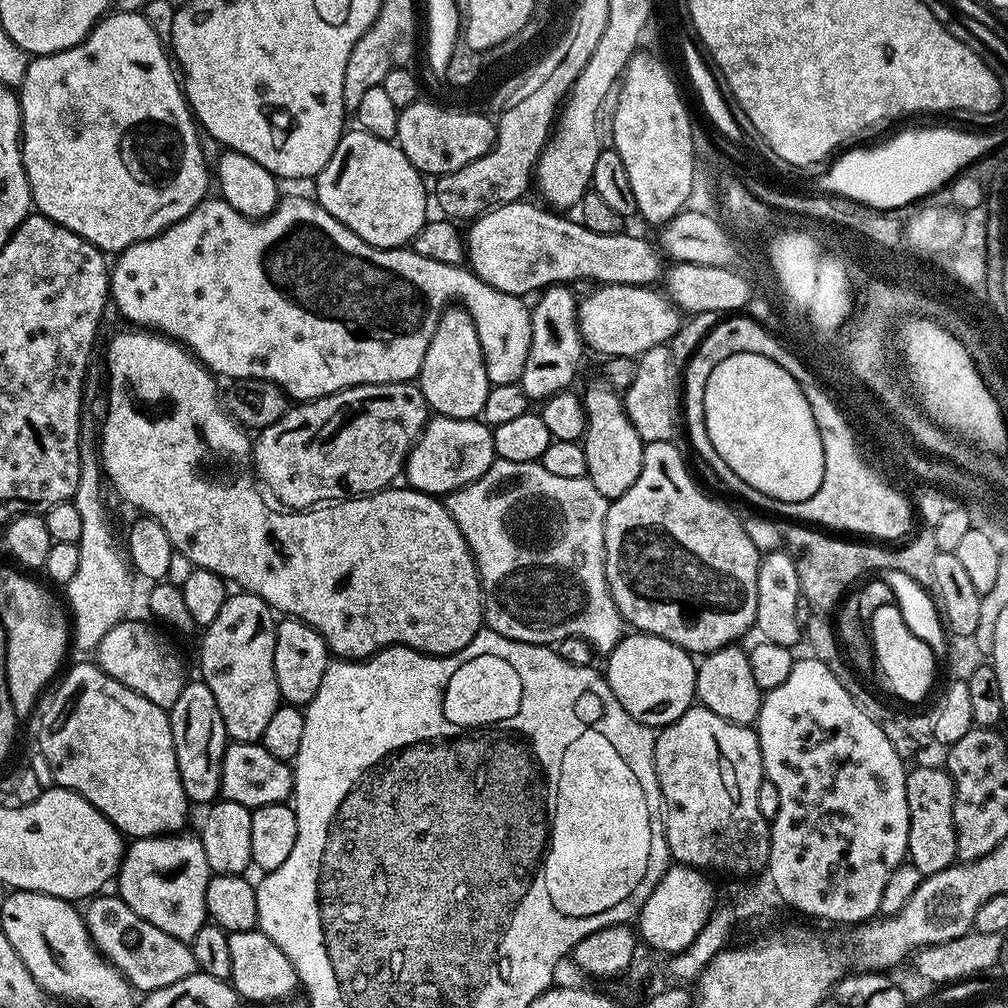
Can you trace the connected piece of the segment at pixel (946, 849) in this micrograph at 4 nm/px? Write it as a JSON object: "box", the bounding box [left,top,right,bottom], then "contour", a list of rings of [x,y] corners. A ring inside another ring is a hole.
{"box":[906,767,957,877],"contour":[[[943,767],[911,769],[906,782],[906,802],[910,818],[907,859],[918,866],[921,877],[938,874],[938,870],[957,863],[954,786],[947,771]]]}

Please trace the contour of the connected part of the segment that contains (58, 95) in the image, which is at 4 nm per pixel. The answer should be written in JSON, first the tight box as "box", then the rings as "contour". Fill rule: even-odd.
{"box":[18,11,210,254],"contour":[[[143,11],[115,12],[98,21],[87,38],[75,44],[73,48],[33,55],[29,59],[24,80],[18,86],[24,169],[28,184],[32,188],[35,211],[66,226],[66,230],[74,230],[74,234],[86,238],[105,254],[119,254],[132,244],[149,240],[159,232],[165,232],[170,226],[174,226],[174,222],[186,218],[190,210],[197,208],[209,195],[208,184],[210,188],[210,164],[209,161],[208,164],[204,161],[204,148],[200,145],[201,133],[192,115],[192,109],[184,99],[184,90],[165,41],[156,33],[154,26],[150,26]]]}

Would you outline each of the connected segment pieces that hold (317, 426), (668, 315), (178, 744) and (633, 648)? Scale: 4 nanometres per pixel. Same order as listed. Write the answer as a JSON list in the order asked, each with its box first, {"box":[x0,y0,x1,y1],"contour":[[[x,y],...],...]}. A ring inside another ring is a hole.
[{"box":[251,382,430,510],"contour":[[[390,382],[389,384],[359,384],[353,388],[344,388],[341,392],[335,392],[329,396],[323,396],[317,400],[306,400],[297,403],[295,406],[289,407],[286,414],[282,414],[282,418],[278,418],[278,422],[274,422],[270,426],[259,429],[258,435],[255,437],[254,447],[251,459],[256,460],[255,475],[264,479],[263,487],[269,493],[273,492],[279,503],[288,510],[307,510],[313,506],[323,505],[325,502],[339,502],[349,498],[359,498],[367,496],[373,492],[383,492],[385,488],[393,483],[395,476],[399,477],[404,470],[404,464],[408,460],[408,451],[416,445],[420,438],[420,431],[424,429],[424,425],[430,419],[430,409],[426,398],[422,394],[419,383],[416,382]]]},{"box":[576,284,682,357],"contour":[[[606,284],[593,287],[587,296],[579,301],[576,309],[576,331],[589,349],[601,352],[601,357],[630,356],[640,357],[646,350],[667,345],[672,335],[680,329],[682,313],[663,291],[652,286],[626,286]]]},{"box":[168,678,230,805],"contour":[[[199,678],[189,679],[181,690],[178,700],[168,712],[168,721],[174,738],[174,754],[178,762],[178,774],[182,778],[182,790],[186,790],[189,801],[193,805],[211,805],[220,796],[222,758],[230,741],[226,734],[226,722],[222,722],[222,713],[218,710],[218,702],[214,702],[214,694],[210,694],[210,686],[206,686]]]},{"box":[606,631,697,730],"contour":[[[633,631],[632,636],[629,634],[621,635],[611,652],[607,653],[608,672],[606,679],[610,690],[622,702],[622,706],[637,720],[647,724],[653,730],[659,730],[672,724],[682,713],[693,707],[696,700],[696,666],[697,661],[693,653],[687,652],[686,649],[678,647],[674,642],[666,638],[651,636],[649,632]]]}]

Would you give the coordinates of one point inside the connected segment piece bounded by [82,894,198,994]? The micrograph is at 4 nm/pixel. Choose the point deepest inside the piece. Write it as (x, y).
(149, 958)

